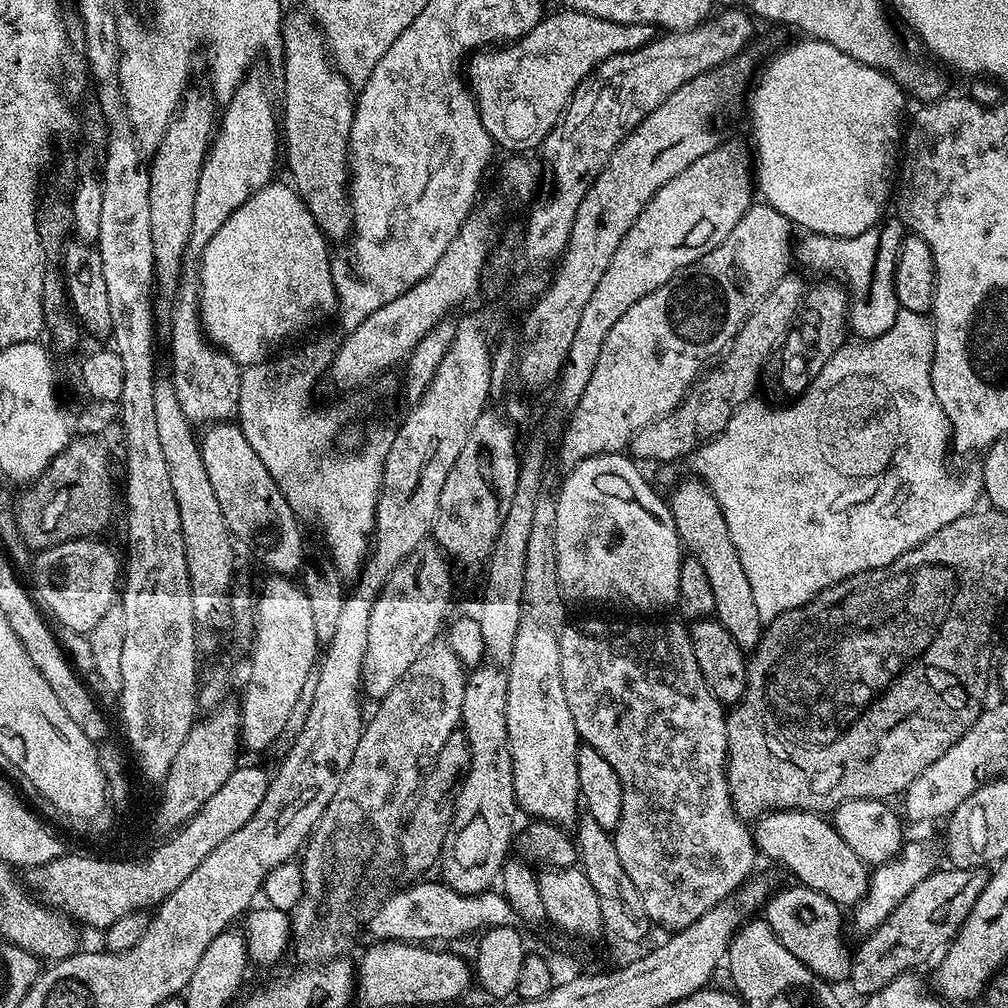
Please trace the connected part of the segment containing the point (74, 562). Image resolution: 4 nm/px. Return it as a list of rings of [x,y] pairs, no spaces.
[[[100,538],[67,540],[58,546],[39,549],[31,561],[32,580],[36,583],[35,595],[45,609],[48,607],[52,611],[53,616],[60,622],[61,629],[89,634],[110,610],[112,604],[117,603],[118,589],[122,584],[122,560],[121,557],[119,560],[102,541]]]

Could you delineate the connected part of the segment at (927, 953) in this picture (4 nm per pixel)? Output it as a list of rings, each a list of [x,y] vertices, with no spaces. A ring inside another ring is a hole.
[[[982,868],[963,870],[933,870],[872,932],[863,937],[852,952],[852,965],[846,981],[860,995],[873,996],[894,978],[911,973],[919,964],[924,964],[932,955],[948,947],[970,914],[978,894],[988,884],[989,873]]]

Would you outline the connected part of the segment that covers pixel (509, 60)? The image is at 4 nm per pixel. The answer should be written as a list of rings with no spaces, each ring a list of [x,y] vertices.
[[[559,10],[545,15],[544,19],[530,30],[530,34],[511,41],[507,46],[488,46],[477,50],[466,60],[466,83],[476,98],[476,109],[480,111],[482,126],[492,135],[493,141],[513,153],[527,153],[527,148],[539,149],[546,134],[563,116],[571,102],[576,88],[603,60],[619,52],[629,52],[641,48],[654,39],[654,29],[650,24],[619,24],[594,14]]]

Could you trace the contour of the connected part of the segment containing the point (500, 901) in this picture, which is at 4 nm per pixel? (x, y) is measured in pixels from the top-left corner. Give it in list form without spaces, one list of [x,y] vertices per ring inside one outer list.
[[[428,880],[425,882],[425,884],[412,884],[409,886],[409,888],[402,889],[401,892],[399,892],[399,890],[393,891],[391,895],[389,895],[388,899],[385,900],[384,905],[381,906],[381,908],[370,917],[370,919],[368,919],[368,923],[366,925],[366,936],[369,936],[369,941],[372,942],[379,942],[381,940],[403,940],[405,942],[440,942],[436,940],[456,940],[459,938],[459,936],[470,935],[471,932],[480,934],[489,928],[497,928],[498,926],[506,926],[507,924],[515,925],[517,920],[518,917],[516,911],[512,909],[510,902],[499,891],[489,890],[486,892],[479,892],[478,894],[470,894],[467,896],[458,890],[454,890],[453,888],[448,887],[448,885],[443,882],[437,882],[437,884],[435,884],[434,881]]]

